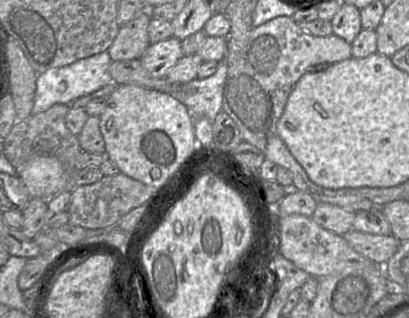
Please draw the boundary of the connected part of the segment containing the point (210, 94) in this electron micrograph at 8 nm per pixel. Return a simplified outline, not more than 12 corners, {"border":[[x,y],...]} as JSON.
{"border":[[226,57],[205,79],[169,93],[194,119],[211,122],[222,110]]}

